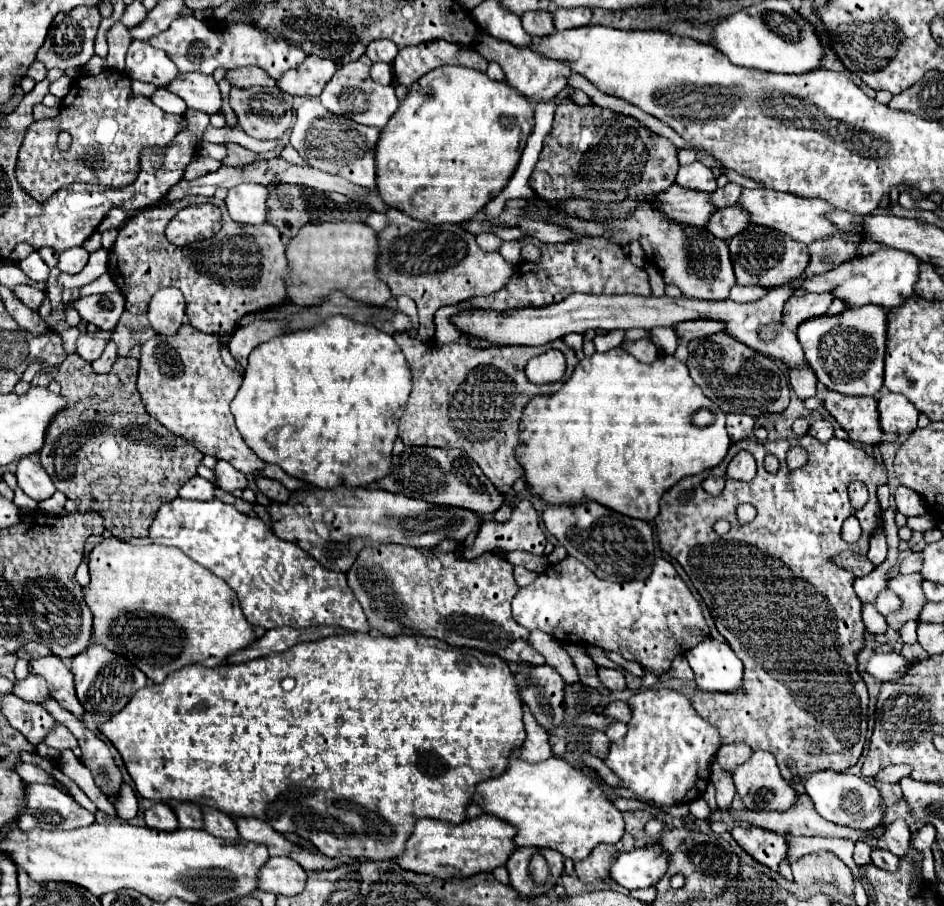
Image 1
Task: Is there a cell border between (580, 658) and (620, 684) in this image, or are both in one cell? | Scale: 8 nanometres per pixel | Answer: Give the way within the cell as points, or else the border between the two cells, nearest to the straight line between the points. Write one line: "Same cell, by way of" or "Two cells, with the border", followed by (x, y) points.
Two cells, with the border (598, 667), (598, 679), (600, 679), (600, 681), (604, 684), (606, 688), (610, 690), (610, 692)

